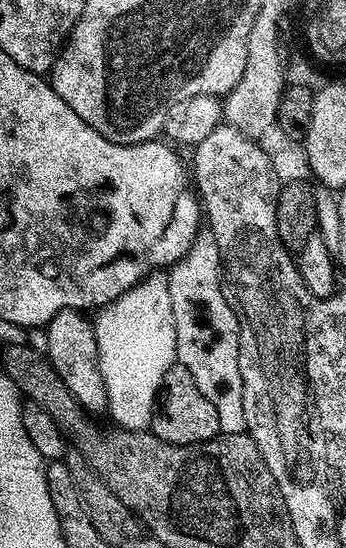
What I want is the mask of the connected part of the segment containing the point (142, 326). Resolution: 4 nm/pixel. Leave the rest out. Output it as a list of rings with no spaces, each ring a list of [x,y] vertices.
[[[166,275],[146,276],[139,284],[134,284],[125,294],[121,294],[111,304],[98,309],[97,328],[101,333],[101,363],[99,369],[105,382],[109,416],[118,427],[128,432],[142,432],[150,429],[151,415],[155,409],[155,399],[161,382],[172,364],[176,363],[175,347],[177,330],[173,326],[173,302],[169,298],[169,286]]]

